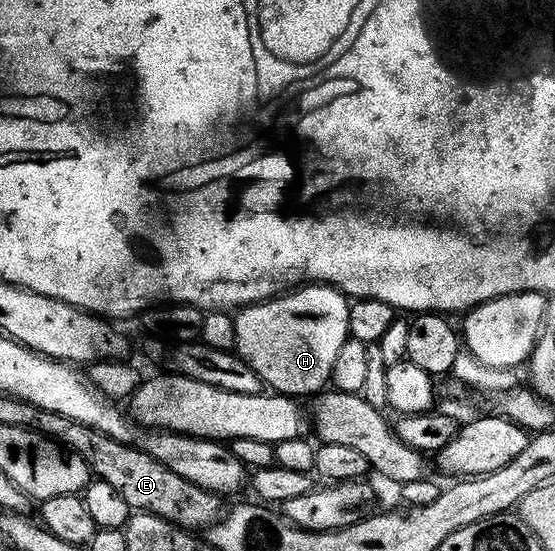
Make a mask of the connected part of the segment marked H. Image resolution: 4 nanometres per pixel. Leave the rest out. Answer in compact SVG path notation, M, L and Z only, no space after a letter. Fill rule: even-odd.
M306 284L265 302L242 306L233 314L236 353L241 355L244 362L251 364L251 368L255 368L270 391L290 396L316 395L326 389L331 368L335 368L335 356L339 356L339 348L343 348L350 337L347 324L349 304L350 299L333 286Z

